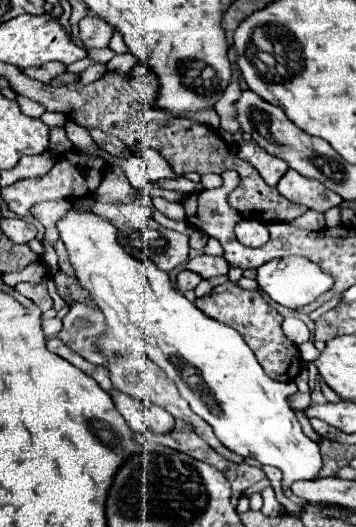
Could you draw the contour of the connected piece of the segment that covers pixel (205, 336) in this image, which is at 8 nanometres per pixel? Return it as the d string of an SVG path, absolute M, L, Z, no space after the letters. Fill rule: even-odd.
M71 208L69 214L59 220L57 228L61 240L67 246L77 280L91 292L93 300L105 314L105 322L109 324L113 336L125 348L147 354L177 384L181 396L189 402L191 410L213 428L215 436L227 450L243 458L255 458L261 464L277 466L283 472L282 488L289 488L295 480L313 480L319 476L319 470L323 468L319 446L303 434L295 412L287 404L287 396L297 392L295 382L277 382L265 376L261 364L257 362L255 354L245 344L241 334L237 334L227 324L203 316L203 312L199 312L193 302L189 302L181 292L173 288L167 272L159 270L153 262L131 258L119 246L117 230L109 220L93 212L81 214ZM191 374L197 374L199 380L191 380L189 386L187 378Z

